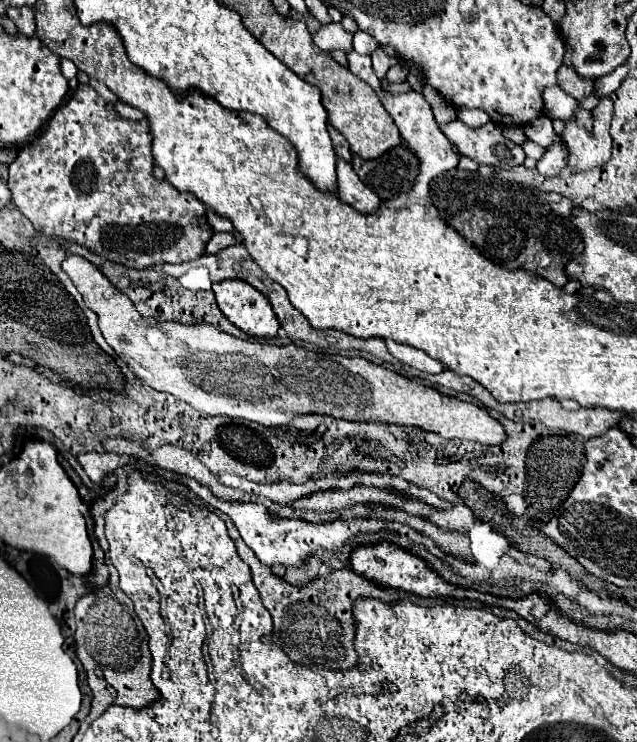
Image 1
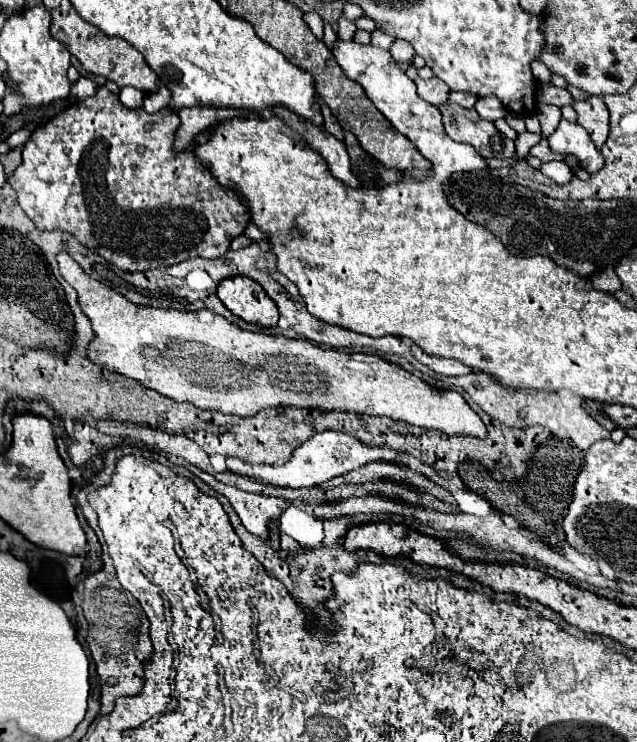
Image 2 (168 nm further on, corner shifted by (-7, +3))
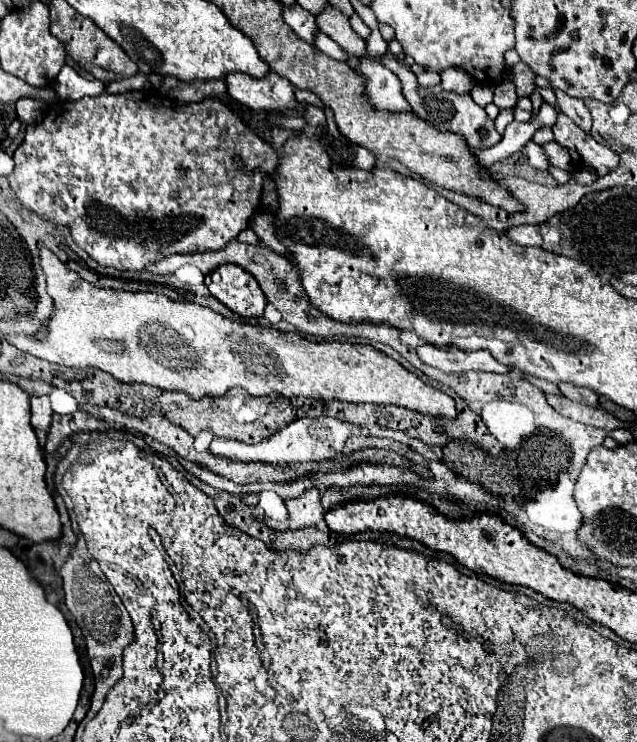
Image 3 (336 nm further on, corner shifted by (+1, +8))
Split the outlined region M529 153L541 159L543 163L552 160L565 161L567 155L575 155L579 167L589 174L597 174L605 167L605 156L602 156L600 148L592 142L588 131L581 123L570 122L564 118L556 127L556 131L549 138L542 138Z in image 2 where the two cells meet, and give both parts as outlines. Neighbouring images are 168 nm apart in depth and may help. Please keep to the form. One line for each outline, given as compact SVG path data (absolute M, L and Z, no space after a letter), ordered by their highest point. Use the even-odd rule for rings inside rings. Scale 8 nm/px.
M562 118L548 141L555 153L575 155L579 167L589 174L597 174L605 167L605 156L602 156L600 148L592 142L588 131L581 123Z
M542 138L540 143L532 147L529 153L529 155L533 155L533 157L541 159L543 163L550 162L552 160L565 161L567 156L565 154L555 153L555 151L550 147L548 138Z

